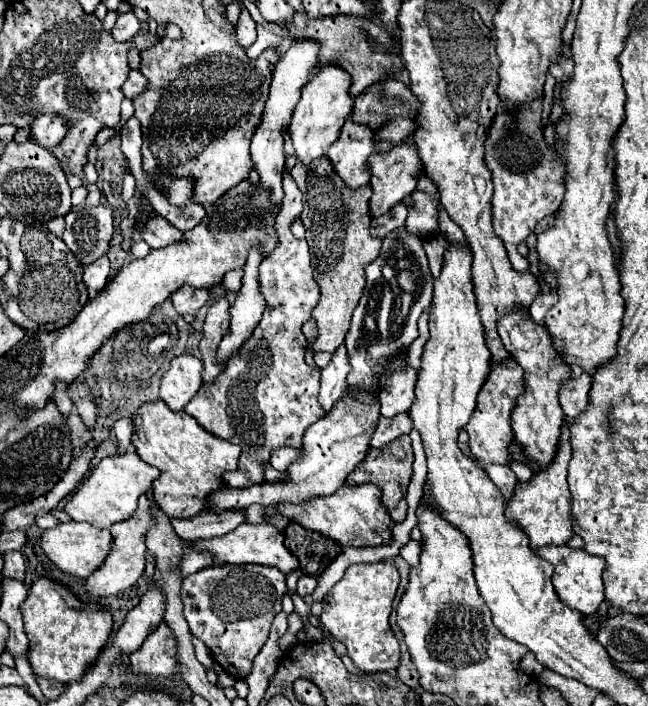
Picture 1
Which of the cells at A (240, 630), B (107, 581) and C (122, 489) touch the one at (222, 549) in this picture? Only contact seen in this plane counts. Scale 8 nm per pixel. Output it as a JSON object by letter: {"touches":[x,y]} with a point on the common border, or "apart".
{"A":{"touches":[253,563]},"B":"apart","C":"apart"}

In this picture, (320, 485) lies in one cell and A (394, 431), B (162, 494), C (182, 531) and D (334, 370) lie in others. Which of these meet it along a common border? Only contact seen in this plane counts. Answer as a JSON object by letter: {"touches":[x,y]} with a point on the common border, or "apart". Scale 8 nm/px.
{"A":{"touches":[374,431]},"B":{"touches":[212,496]},"C":{"touches":[224,510]},"D":{"touches":[335,403]}}

